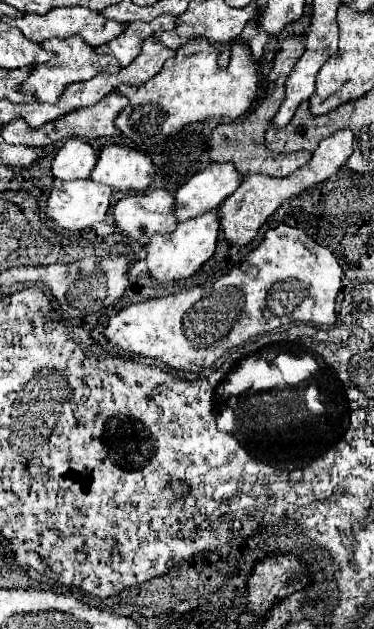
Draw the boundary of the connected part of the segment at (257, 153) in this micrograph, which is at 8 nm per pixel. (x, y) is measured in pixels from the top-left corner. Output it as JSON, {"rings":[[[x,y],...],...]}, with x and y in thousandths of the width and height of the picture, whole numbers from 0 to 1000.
{"rings":[[[813,57],[770,60],[754,70],[754,79],[738,86],[733,108],[717,121],[717,130],[722,130],[717,156],[679,178],[668,178],[658,188],[631,191],[631,194],[610,194],[610,197],[583,197],[572,203],[572,213],[561,219],[561,232],[567,232],[561,251],[567,251],[567,258],[599,258],[604,254],[604,258],[626,258],[631,270],[647,273],[647,277],[717,277],[717,280],[770,280],[786,270],[797,270],[797,267],[807,267],[813,261],[829,258],[834,242],[802,238],[802,242],[775,242],[775,245],[743,245],[743,242],[722,242],[711,235],[711,226],[706,226],[706,210],[711,210],[717,197],[727,194],[727,188],[738,184],[738,178],[743,178],[743,172],[759,159],[759,130],[775,121],[786,102],[813,86],[813,76],[818,76],[818,60]]]}

